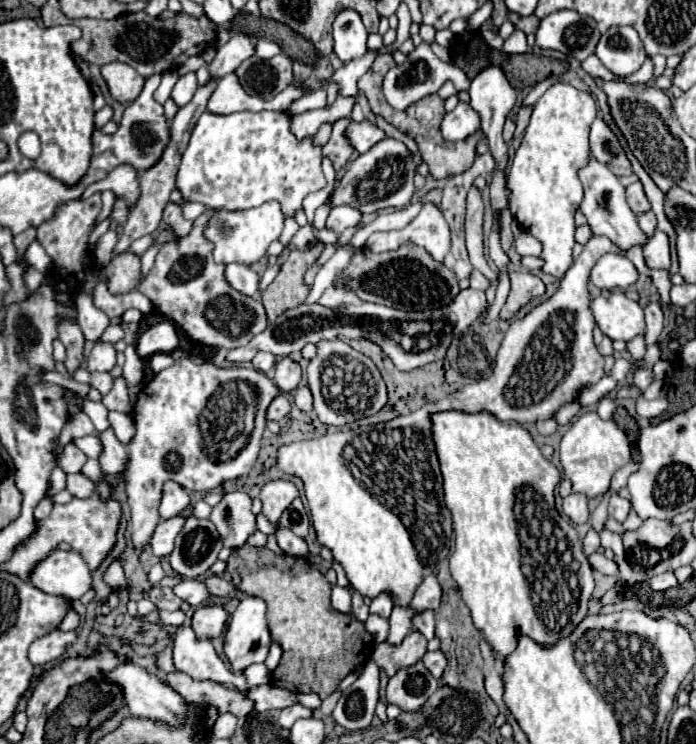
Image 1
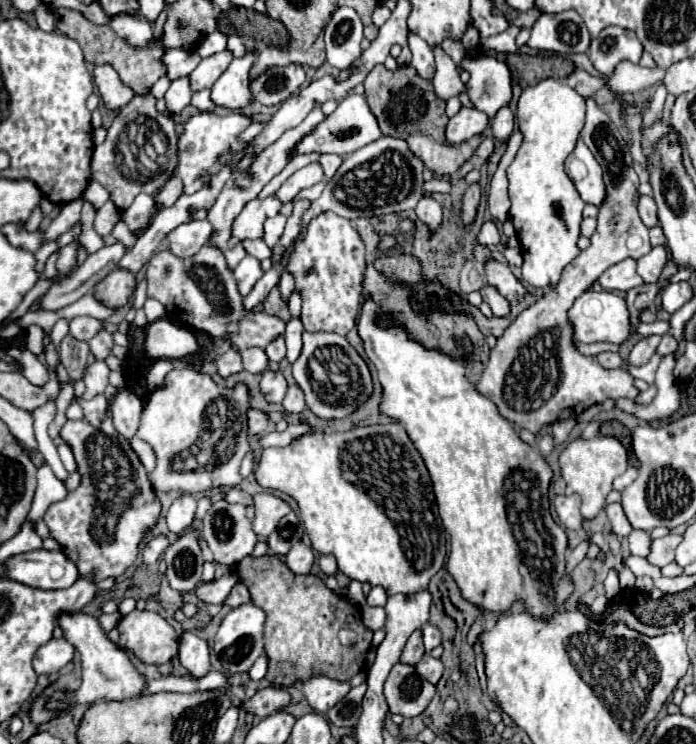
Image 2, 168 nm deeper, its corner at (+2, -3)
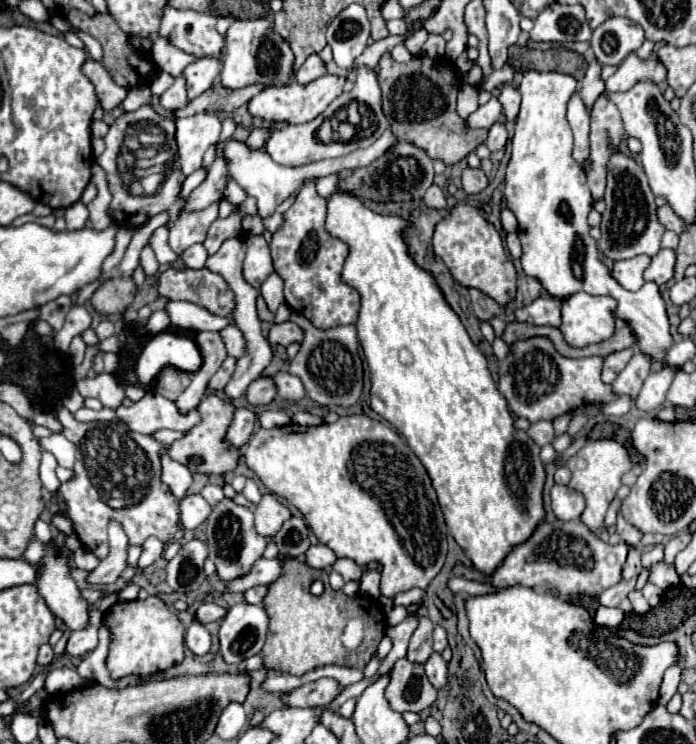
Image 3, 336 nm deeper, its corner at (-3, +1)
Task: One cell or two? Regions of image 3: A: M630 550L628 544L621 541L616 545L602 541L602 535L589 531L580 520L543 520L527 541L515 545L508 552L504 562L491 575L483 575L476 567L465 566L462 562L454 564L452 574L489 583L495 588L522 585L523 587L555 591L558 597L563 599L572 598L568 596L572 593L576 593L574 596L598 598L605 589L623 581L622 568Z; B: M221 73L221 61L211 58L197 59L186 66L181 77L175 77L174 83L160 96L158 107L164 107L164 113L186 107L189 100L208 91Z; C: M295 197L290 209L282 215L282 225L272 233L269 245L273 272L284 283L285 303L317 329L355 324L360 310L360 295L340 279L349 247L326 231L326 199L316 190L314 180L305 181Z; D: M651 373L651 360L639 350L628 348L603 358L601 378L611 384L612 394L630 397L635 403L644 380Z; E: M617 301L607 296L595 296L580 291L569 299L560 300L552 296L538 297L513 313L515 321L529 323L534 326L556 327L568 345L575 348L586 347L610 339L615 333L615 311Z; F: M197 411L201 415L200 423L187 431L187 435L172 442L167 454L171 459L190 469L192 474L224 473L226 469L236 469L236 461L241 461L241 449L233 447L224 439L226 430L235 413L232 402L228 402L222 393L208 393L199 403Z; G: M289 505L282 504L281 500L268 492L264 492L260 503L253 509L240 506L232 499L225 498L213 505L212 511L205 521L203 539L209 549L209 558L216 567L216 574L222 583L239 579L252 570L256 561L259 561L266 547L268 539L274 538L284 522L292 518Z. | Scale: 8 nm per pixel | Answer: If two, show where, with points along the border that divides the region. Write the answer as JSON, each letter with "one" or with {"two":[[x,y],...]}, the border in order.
{"A":"one","B":{"two":[[181,75],[185,81],[186,98],[188,100]]},"C":"one","D":{"two":[[635,349],[629,361],[612,383]]},"E":{"two":[[562,300],[560,314],[559,327]]},"F":"one","G":{"two":[[252,509],[255,530],[267,539]]}}

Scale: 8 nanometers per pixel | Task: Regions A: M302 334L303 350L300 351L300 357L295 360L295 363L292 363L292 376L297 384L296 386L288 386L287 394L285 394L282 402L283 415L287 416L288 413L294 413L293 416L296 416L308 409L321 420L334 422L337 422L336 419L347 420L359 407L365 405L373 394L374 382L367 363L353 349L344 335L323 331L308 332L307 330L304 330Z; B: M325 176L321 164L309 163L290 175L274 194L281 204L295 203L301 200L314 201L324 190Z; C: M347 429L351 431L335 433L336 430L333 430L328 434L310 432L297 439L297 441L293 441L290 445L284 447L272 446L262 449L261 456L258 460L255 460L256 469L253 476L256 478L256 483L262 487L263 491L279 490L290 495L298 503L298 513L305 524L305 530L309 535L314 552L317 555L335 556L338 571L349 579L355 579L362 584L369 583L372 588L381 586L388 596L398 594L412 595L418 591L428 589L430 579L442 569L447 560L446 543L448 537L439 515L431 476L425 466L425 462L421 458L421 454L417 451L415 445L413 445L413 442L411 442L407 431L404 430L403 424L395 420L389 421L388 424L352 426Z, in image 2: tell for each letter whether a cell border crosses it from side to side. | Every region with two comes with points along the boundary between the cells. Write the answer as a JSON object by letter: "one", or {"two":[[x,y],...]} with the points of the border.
{"A":{"two":[[296,386],[302,391],[307,408]]},"B":{"two":[[322,184],[316,182],[310,187],[303,188],[291,202]]},"C":"one"}

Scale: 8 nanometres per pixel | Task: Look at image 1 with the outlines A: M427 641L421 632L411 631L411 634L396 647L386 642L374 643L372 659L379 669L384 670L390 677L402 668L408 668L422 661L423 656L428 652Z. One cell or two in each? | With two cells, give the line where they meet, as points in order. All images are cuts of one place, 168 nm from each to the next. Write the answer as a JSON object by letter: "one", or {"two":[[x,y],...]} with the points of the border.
{"A":"one"}

